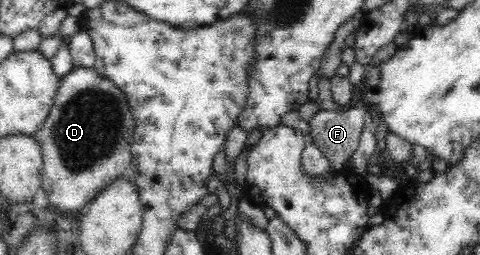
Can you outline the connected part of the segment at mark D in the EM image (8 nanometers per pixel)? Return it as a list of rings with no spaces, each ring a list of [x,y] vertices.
[[[74,67],[69,73],[65,73],[65,75],[60,78],[58,90],[55,94],[49,116],[42,124],[42,127],[37,129],[37,133],[35,133],[34,136],[37,142],[39,142],[39,146],[41,146],[43,161],[45,161],[45,165],[43,165],[43,170],[41,171],[42,186],[43,189],[47,191],[47,197],[49,197],[51,207],[61,209],[61,211],[79,211],[81,207],[85,207],[85,205],[93,201],[107,185],[116,181],[120,176],[125,175],[126,171],[129,170],[129,165],[132,163],[132,154],[130,151],[131,143],[135,137],[135,127],[135,115],[133,115],[129,108],[126,96],[108,79],[108,77],[101,76],[99,72],[94,70],[94,67]]]

